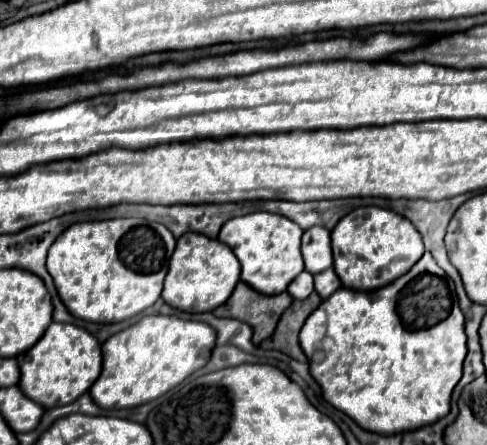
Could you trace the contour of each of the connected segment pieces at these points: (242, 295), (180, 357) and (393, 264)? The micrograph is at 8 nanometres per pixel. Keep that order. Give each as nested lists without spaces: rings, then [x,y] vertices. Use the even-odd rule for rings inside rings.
[[[240,281],[234,293],[230,295],[230,299],[212,313],[216,317],[234,317],[252,325],[254,329],[252,341],[260,345],[264,339],[268,339],[274,333],[280,315],[290,307],[290,303],[292,303],[290,293],[262,295],[254,291],[250,285]]]
[[[150,315],[130,325],[128,329],[112,335],[104,345],[104,363],[98,381],[92,385],[90,395],[102,409],[132,409],[150,403],[188,375],[202,369],[212,349],[216,347],[216,329],[208,323],[180,319],[176,315]]]
[[[358,207],[334,227],[332,251],[334,271],[340,275],[342,287],[368,291],[384,287],[404,275],[424,255],[424,245],[420,233],[406,217],[382,207]]]

